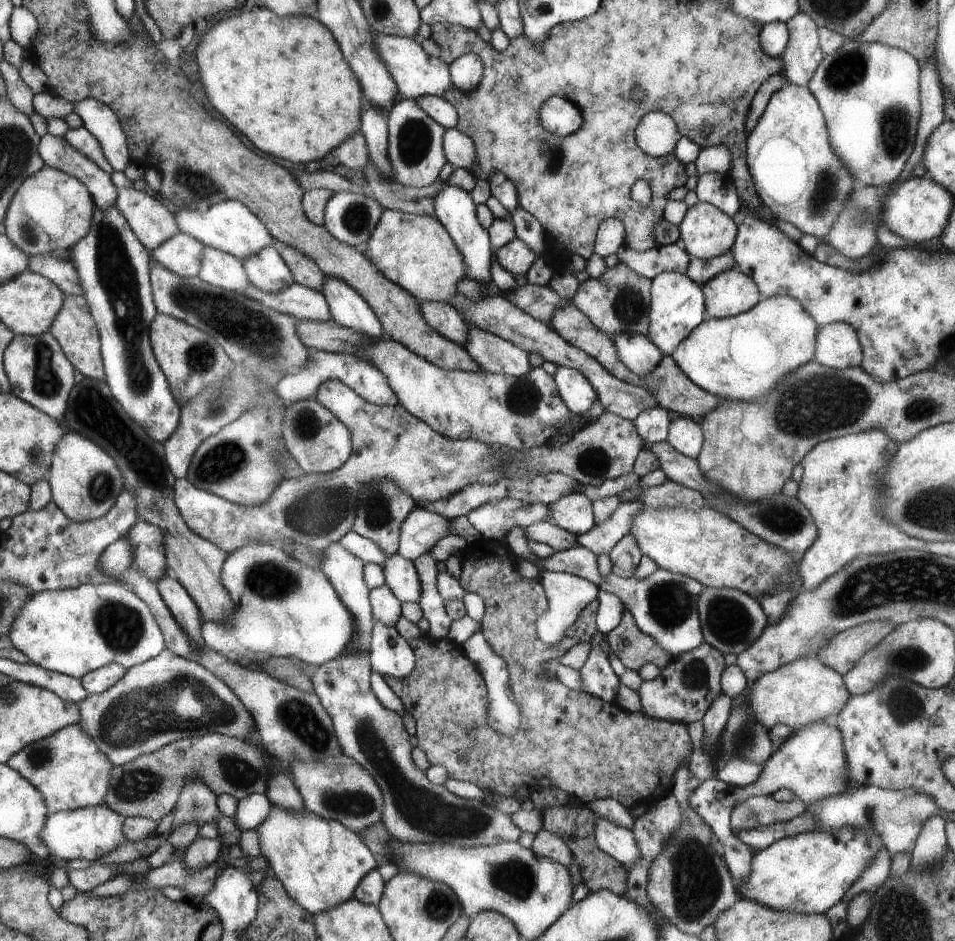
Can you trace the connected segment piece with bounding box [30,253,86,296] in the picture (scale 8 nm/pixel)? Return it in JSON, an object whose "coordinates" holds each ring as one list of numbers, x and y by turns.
{"coordinates":[[60,253,31,256,30,269,60,284,67,295,86,296,86,290,82,286,80,272,76,265,70,260,58,258,58,255]]}

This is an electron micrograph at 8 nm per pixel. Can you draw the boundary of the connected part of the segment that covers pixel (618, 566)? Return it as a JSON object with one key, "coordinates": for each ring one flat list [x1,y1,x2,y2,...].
{"coordinates":[[626,533,624,538,612,548,610,558,612,561,612,574,629,579,634,576,638,563,640,562,642,552,638,542,632,534]]}

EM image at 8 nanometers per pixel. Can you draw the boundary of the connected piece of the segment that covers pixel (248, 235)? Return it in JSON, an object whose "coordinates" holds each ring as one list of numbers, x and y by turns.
{"coordinates":[[225,200,208,207,206,212,198,212,197,208,180,208,176,212,180,232,196,237,204,245,232,254,244,260,262,248,278,247,281,243,271,235,267,225,247,205,235,200]]}

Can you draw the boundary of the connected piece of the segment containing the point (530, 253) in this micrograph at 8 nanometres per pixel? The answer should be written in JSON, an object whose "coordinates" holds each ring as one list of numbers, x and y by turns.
{"coordinates":[[518,237,495,249,495,254,498,264,515,276,527,274,528,269,538,257,536,252,528,244,524,244,524,241]]}

